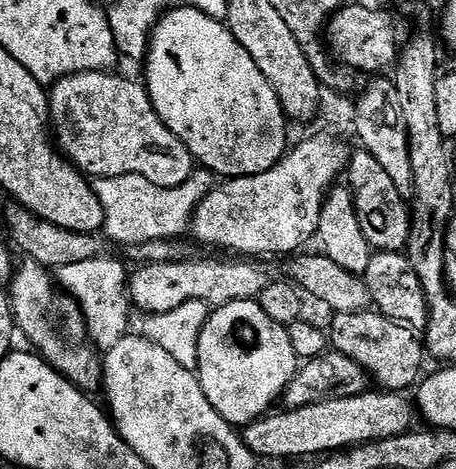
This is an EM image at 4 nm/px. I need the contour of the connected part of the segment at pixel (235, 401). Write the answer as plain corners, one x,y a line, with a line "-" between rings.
256,299
231,301
229,305
213,308
209,312
206,327
202,327
202,335
198,339
200,386
206,399
210,399
214,411
218,411
218,415
222,415
222,419
226,419
232,426
243,427
265,416
275,406
272,404
283,398
284,390
292,382
297,368
298,354
293,334
285,326
270,319

